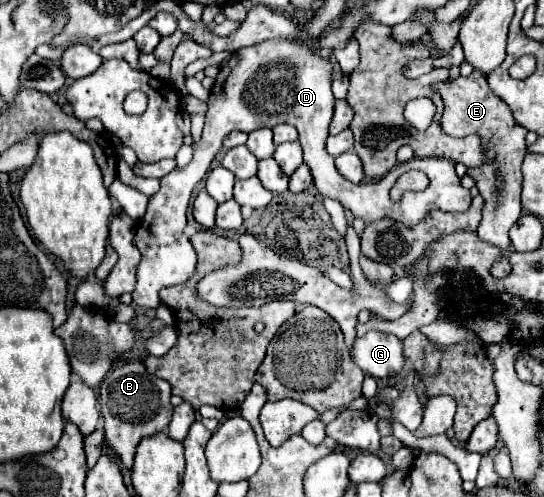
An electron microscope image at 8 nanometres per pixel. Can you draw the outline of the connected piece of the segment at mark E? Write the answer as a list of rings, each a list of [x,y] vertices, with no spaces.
[[[478,70],[470,74],[468,78],[458,76],[456,80],[446,80],[440,84],[432,84],[432,90],[440,94],[444,102],[444,112],[440,118],[442,130],[452,138],[464,138],[468,134],[478,134],[482,138],[482,148],[488,156],[488,162],[484,162],[478,168],[470,168],[466,174],[476,180],[476,188],[480,190],[480,196],[484,198],[482,208],[482,222],[478,226],[478,234],[482,240],[492,242],[494,246],[508,248],[510,238],[508,230],[516,224],[516,220],[522,214],[520,204],[520,192],[522,192],[522,160],[526,156],[526,128],[518,126],[508,104],[498,98],[488,82],[486,76]]]

